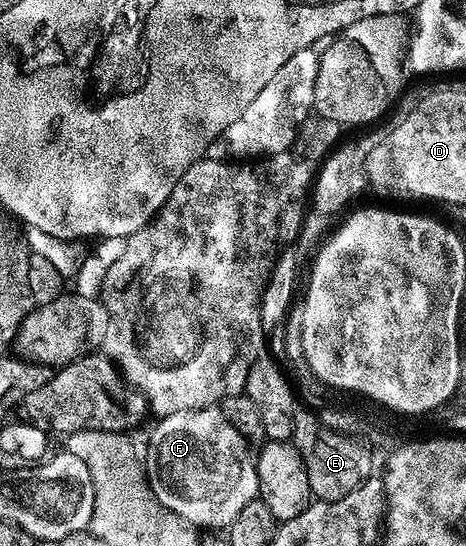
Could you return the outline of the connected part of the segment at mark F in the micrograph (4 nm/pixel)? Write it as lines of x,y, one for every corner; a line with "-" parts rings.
218,405
199,411
176,411
163,419
166,420
155,429
154,436
150,439
150,452
147,450
144,455
146,480
150,483
156,501
195,528
229,528
230,523
236,521
240,509
244,509
248,501
259,498
258,465
246,438
236,433
232,425
228,425
222,408

